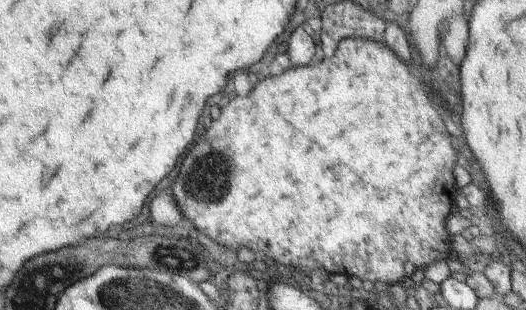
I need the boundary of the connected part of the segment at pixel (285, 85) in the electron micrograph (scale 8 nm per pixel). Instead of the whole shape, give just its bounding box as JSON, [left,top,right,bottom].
[175,38,457,284]

